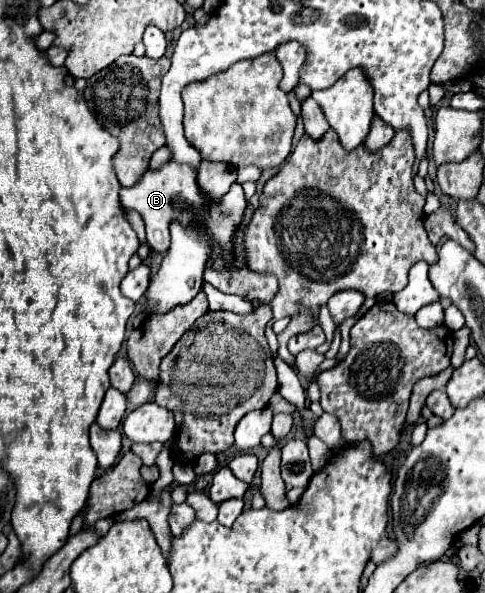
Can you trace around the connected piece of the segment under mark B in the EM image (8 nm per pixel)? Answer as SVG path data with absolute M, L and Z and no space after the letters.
M169 161L159 169L147 167L147 171L141 175L141 181L137 181L137 185L133 185L131 189L121 189L123 207L135 209L143 217L147 229L147 243L153 251L165 253L169 249L169 223L173 219L179 219L183 223L193 223L193 221L201 221L207 215L203 213L207 205L201 203L205 199L201 199L203 195L199 191L195 175L197 175L195 169L191 169L189 165Z

